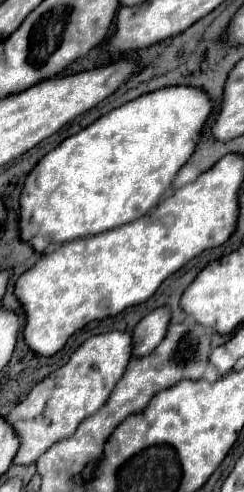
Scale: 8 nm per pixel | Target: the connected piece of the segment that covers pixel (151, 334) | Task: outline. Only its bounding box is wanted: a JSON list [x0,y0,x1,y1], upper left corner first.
[133,307,171,357]

